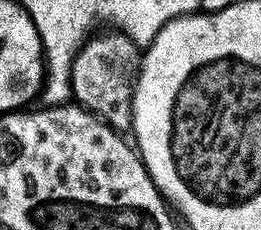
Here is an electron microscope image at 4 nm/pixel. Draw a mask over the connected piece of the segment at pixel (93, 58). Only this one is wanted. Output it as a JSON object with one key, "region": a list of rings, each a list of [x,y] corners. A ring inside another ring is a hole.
{"region":[[[115,29],[93,34],[74,57],[72,99],[86,110],[93,111],[115,131],[127,132],[132,125],[132,94],[140,76],[141,58],[142,48],[129,35]]]}

